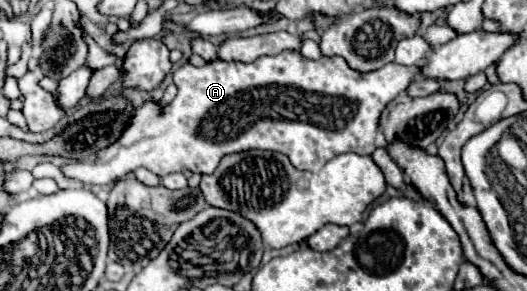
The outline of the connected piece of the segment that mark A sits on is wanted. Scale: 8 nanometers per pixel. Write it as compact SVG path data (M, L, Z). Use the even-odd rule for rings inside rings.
M281 52L277 56L261 56L251 64L243 62L207 62L197 68L193 64L183 64L173 72L173 82L179 92L171 104L163 106L157 100L147 100L131 116L125 132L105 150L97 154L95 160L87 164L69 160L61 170L69 180L81 184L113 184L127 172L137 168L147 168L157 176L167 176L171 172L191 170L197 174L213 174L223 156L245 152L245 150L271 150L281 152L297 170L319 172L331 158L353 152L371 156L377 148L377 120L385 106L399 96L409 82L417 78L417 68L421 66L401 66L387 64L373 72L353 72L341 56L323 56L319 60L305 60L299 52Z

